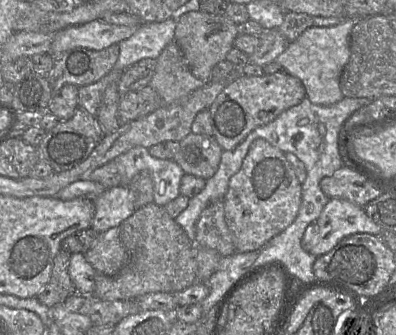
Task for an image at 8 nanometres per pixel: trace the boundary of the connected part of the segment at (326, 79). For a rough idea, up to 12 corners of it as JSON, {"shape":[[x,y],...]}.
{"shape":[[355,21],[309,27],[276,58],[313,104],[344,98]]}

